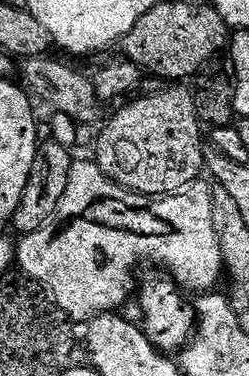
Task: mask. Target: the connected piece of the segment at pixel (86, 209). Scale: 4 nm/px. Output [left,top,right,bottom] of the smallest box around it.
[17,158,225,325]

